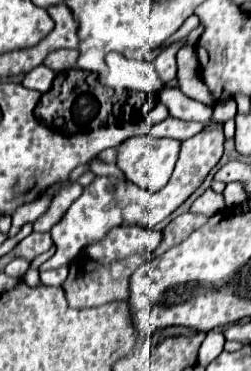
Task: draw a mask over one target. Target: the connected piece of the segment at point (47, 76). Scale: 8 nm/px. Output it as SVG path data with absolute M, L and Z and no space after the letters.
M39 65L39 67L35 67L33 71L29 71L29 73L25 75L23 85L25 85L27 89L35 89L35 91L39 91L39 93L45 93L45 91L51 87L53 79L55 79L55 73L53 73L49 67Z

